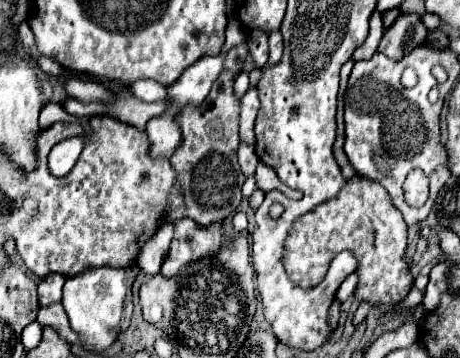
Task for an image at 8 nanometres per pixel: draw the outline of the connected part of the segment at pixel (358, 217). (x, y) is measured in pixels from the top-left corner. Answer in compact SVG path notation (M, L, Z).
M356 177L352 181L348 181L342 191L338 193L338 197L322 203L318 209L306 213L302 219L298 219L294 223L294 227L290 229L288 237L286 237L286 245L284 245L284 267L288 271L288 277L292 281L296 281L300 287L314 287L318 285L318 281L324 277L330 261L344 249L350 249L356 257L358 257L358 289L356 289L356 297L360 301L370 301L372 305L398 305L406 293L412 287L412 277L408 275L408 265L404 261L404 253L406 253L406 223L402 219L402 215L398 213L398 209L394 209L386 189L366 177Z

